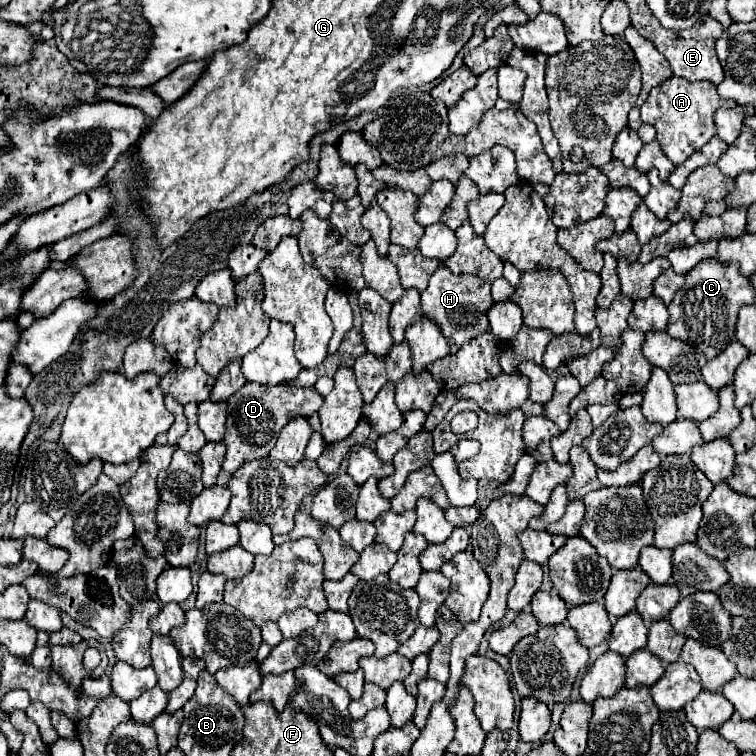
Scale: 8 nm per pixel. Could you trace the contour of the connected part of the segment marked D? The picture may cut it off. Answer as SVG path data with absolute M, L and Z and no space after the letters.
M246 382L230 400L228 400L228 418L226 418L226 434L224 444L228 448L224 456L222 470L226 474L234 474L244 462L266 458L268 452L276 444L276 436L284 424L292 416L310 416L318 412L322 406L322 396L316 392L316 388L296 388L290 384L278 384L278 386L262 386L256 382Z

